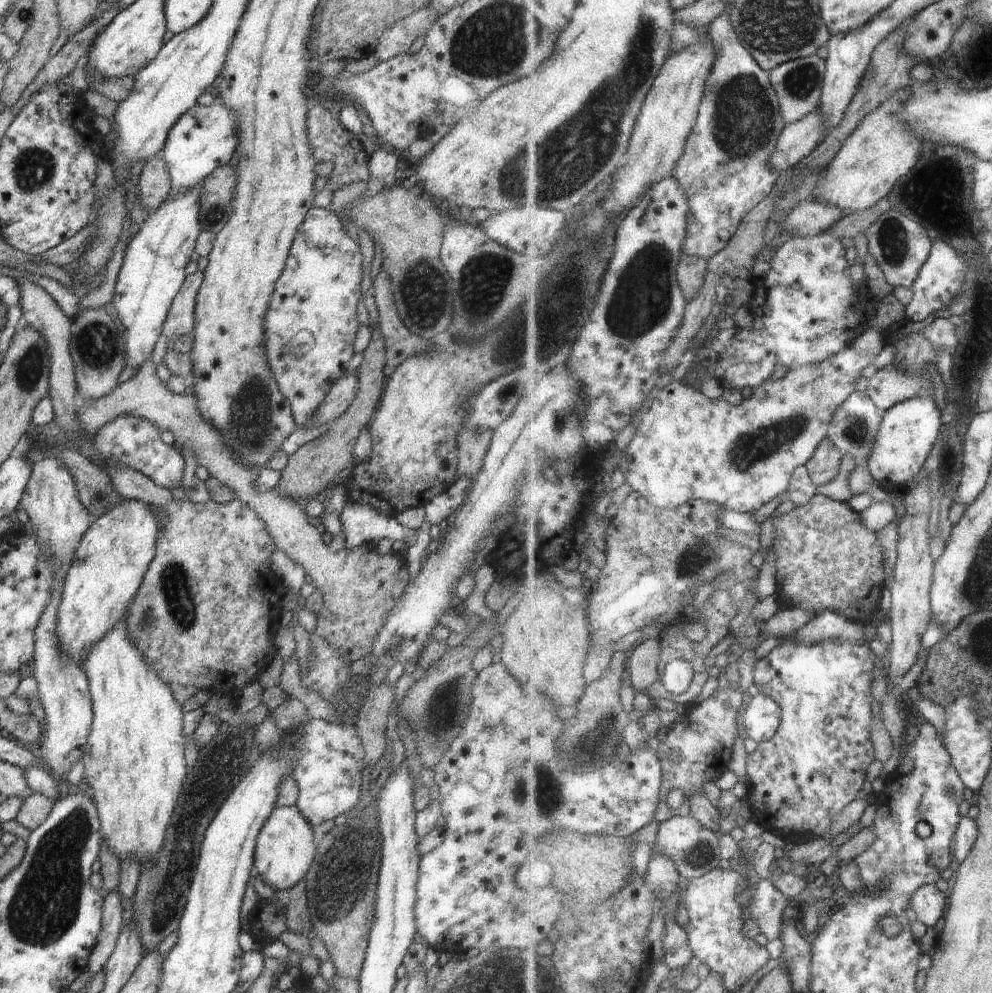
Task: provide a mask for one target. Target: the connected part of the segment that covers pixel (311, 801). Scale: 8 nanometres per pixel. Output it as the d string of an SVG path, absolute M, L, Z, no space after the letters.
M309 718L295 746L291 777L299 788L296 808L312 826L334 821L337 816L350 813L356 806L363 786L364 757L354 724L340 726L324 719Z

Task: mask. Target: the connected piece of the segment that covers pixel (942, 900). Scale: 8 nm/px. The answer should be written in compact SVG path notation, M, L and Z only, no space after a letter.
M936 884L924 885L916 892L913 908L918 919L934 928L944 918L948 900L950 900L949 893L942 892Z

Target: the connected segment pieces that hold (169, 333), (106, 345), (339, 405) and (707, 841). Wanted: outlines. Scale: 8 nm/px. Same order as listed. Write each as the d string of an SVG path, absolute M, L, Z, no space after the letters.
M199 269L194 274L186 275L178 294L174 297L161 334L166 338L191 336L194 328L196 297L203 281L204 273Z
M104 308L84 310L83 314L72 320L69 351L75 368L75 383L77 386L78 398L99 399L106 396L118 386L118 377L125 368L124 360L124 339L121 322L114 322L114 318L107 314Z
M358 370L346 371L328 391L323 403L319 406L311 424L302 428L318 427L330 420L337 419L348 410L354 400L358 388Z
M678 815L660 824L653 844L653 856L664 855L671 858L679 868L680 874L687 879L706 876L718 868L721 856L720 834L710 830L694 816Z

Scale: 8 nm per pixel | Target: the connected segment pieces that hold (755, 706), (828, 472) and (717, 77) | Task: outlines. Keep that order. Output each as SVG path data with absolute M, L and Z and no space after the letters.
M764 693L750 699L743 711L743 727L749 738L763 743L772 740L780 730L782 707Z
M830 437L820 445L815 458L807 464L814 482L819 487L838 478L843 455L839 446Z
M730 2L727 11L710 25L711 38L717 50L716 60L707 82L699 124L690 135L684 156L679 160L674 174L687 190L691 200L689 235L685 241L685 252L704 259L714 258L723 251L743 226L744 218L762 200L770 196L780 176L771 168L770 159L787 126L781 111L779 92L776 92L772 82L771 72L756 60L752 51L740 40L731 19L730 12L733 8L734 2Z

